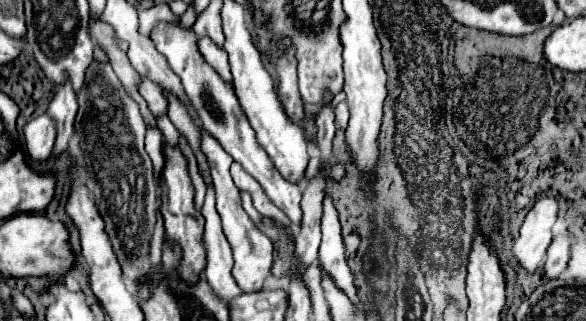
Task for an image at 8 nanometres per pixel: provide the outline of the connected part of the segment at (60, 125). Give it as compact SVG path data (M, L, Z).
M69 80L57 88L47 114L57 120L57 142L55 142L53 154L59 154L59 152L67 150L67 142L73 132L73 122L75 122L75 114L77 114L77 96L75 96L75 90Z

